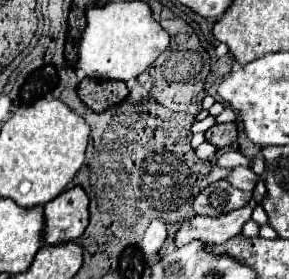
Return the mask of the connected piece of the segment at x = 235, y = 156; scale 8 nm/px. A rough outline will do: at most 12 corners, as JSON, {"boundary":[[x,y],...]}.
{"boundary":[[228,150],[216,160],[214,168],[248,166],[250,158]]}

